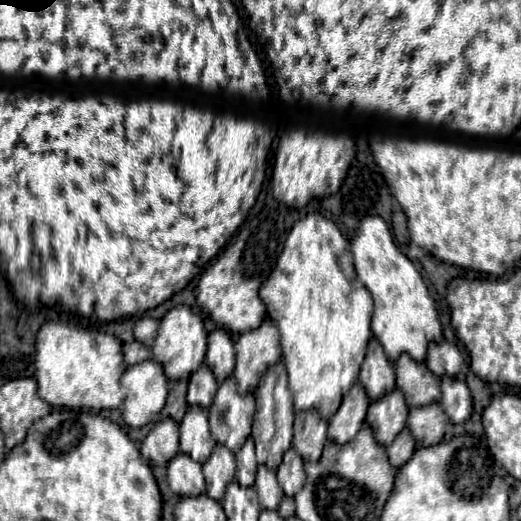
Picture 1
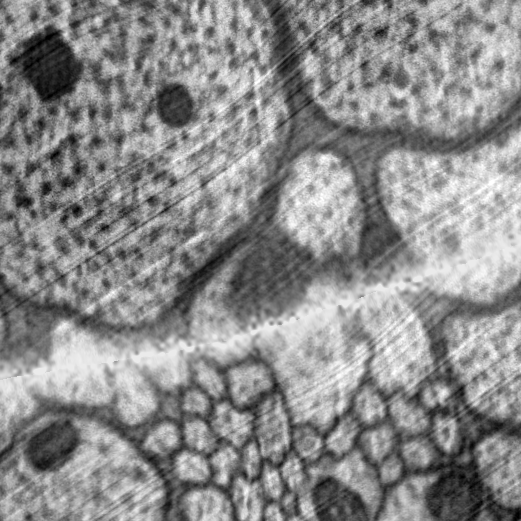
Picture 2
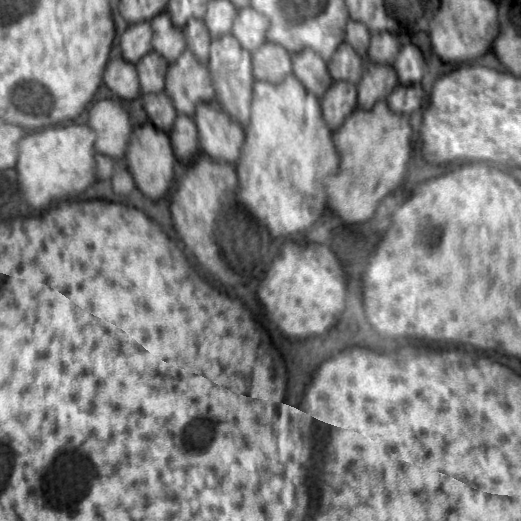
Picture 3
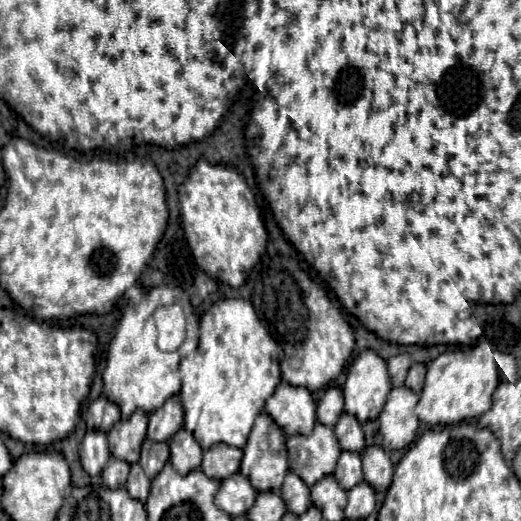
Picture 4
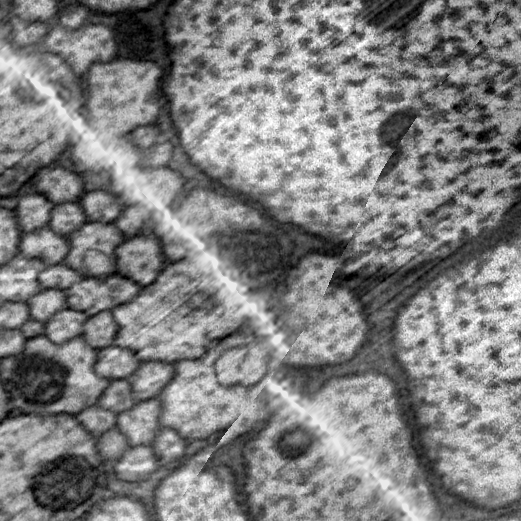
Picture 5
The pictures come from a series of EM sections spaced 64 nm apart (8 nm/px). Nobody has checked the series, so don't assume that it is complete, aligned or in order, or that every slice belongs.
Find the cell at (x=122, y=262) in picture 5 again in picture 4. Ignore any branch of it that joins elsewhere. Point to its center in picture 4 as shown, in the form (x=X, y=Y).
(x=292, y=406)

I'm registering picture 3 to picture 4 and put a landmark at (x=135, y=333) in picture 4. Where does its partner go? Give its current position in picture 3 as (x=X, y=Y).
(x=385, y=173)

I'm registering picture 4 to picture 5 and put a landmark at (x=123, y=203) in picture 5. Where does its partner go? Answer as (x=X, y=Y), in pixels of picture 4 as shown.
(x=348, y=414)

